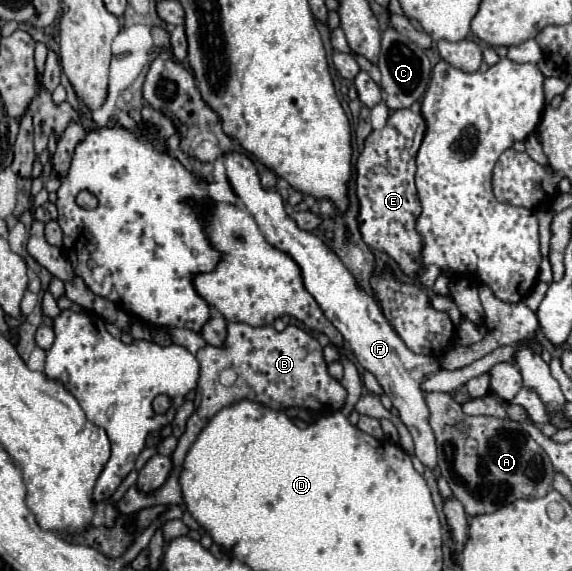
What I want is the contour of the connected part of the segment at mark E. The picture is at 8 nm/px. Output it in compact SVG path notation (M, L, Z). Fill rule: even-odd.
M399 109L393 111L387 119L387 125L383 129L373 131L365 147L355 163L357 171L357 199L359 199L359 231L363 235L363 241L377 251L385 251L399 269L411 277L417 279L423 265L421 265L421 253L423 253L423 239L415 227L419 215L421 215L421 201L415 187L415 157L423 143L427 131L427 123L421 113L413 113L411 109Z

